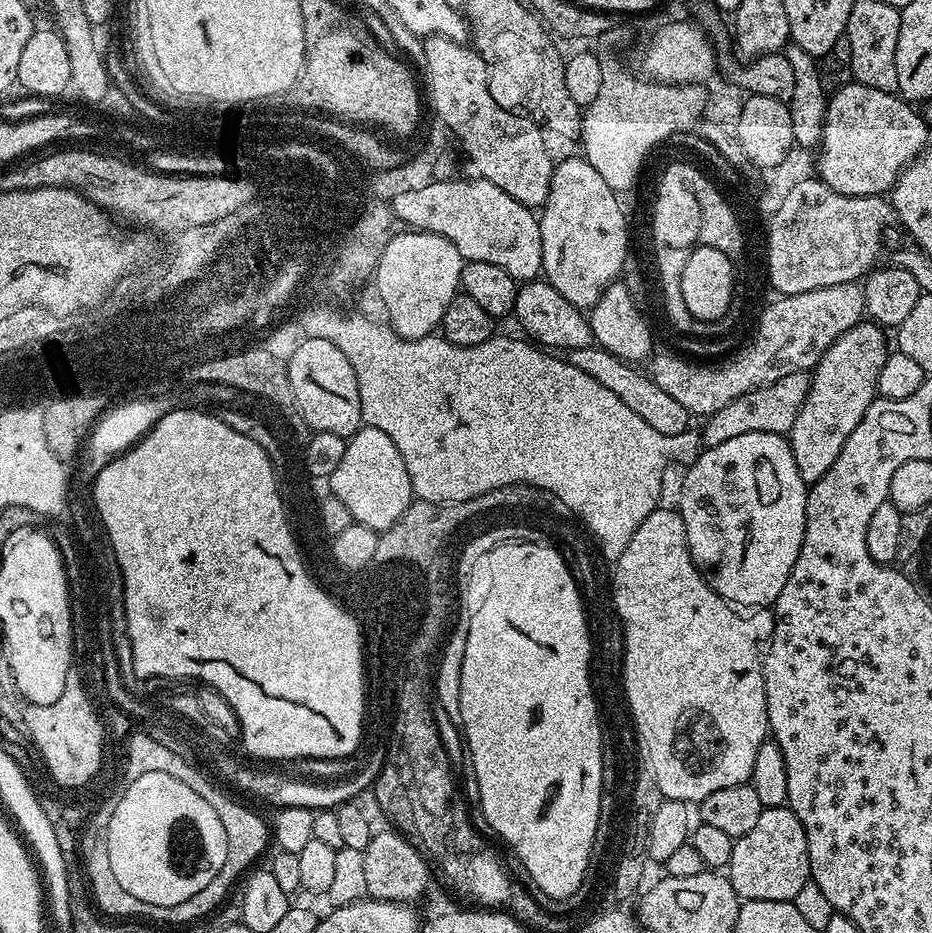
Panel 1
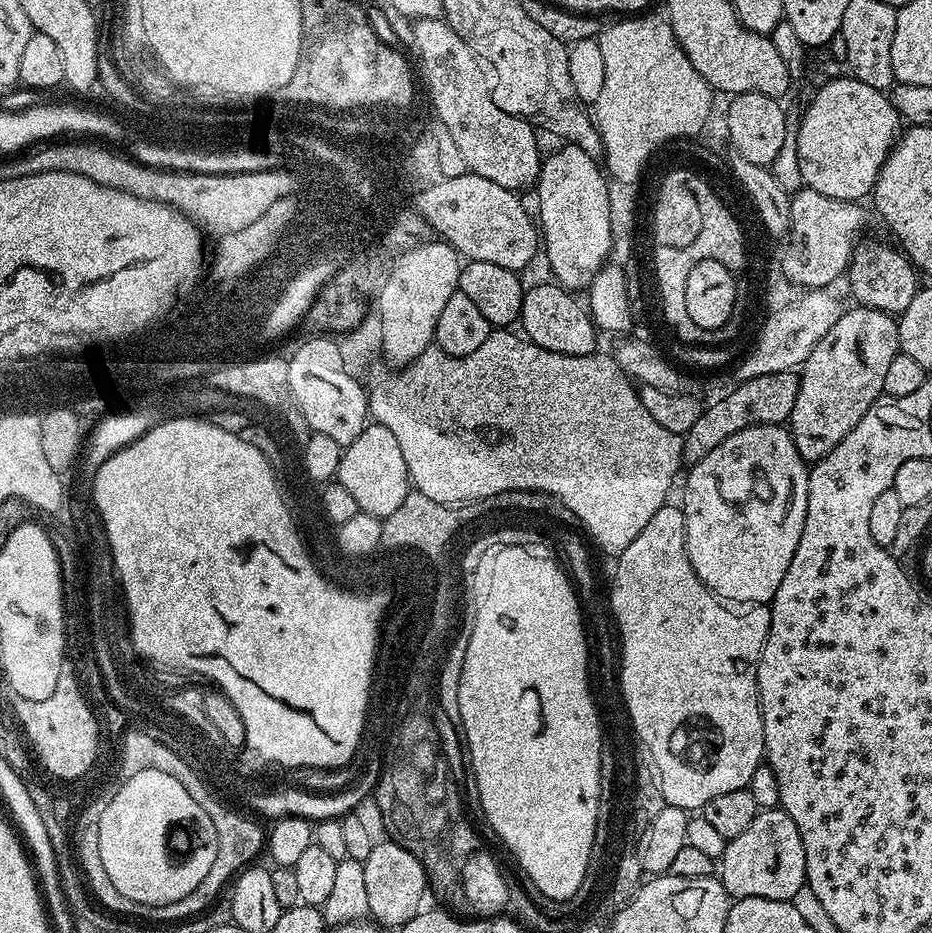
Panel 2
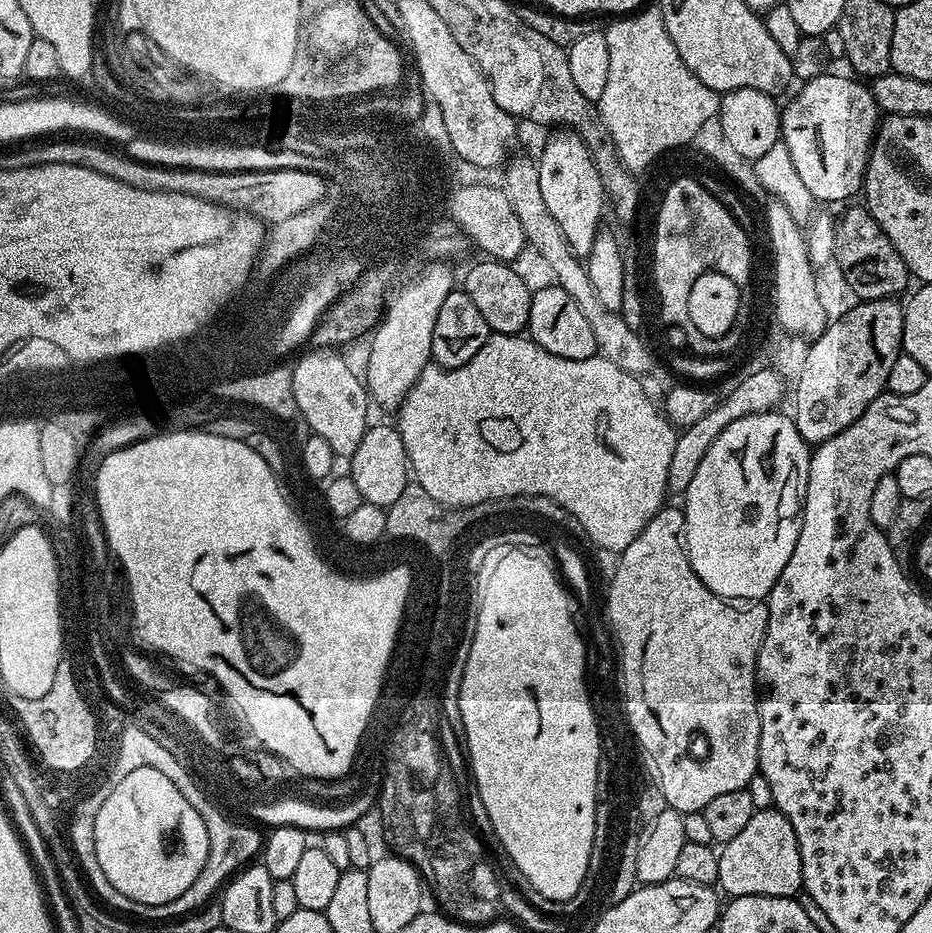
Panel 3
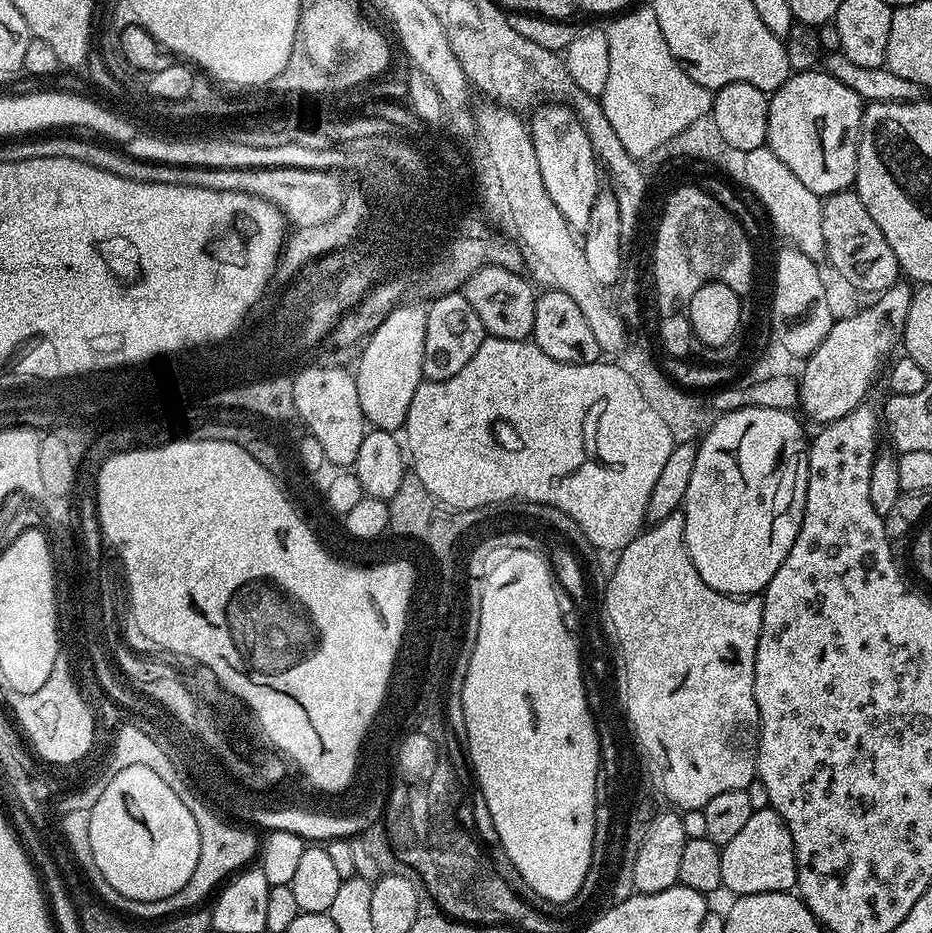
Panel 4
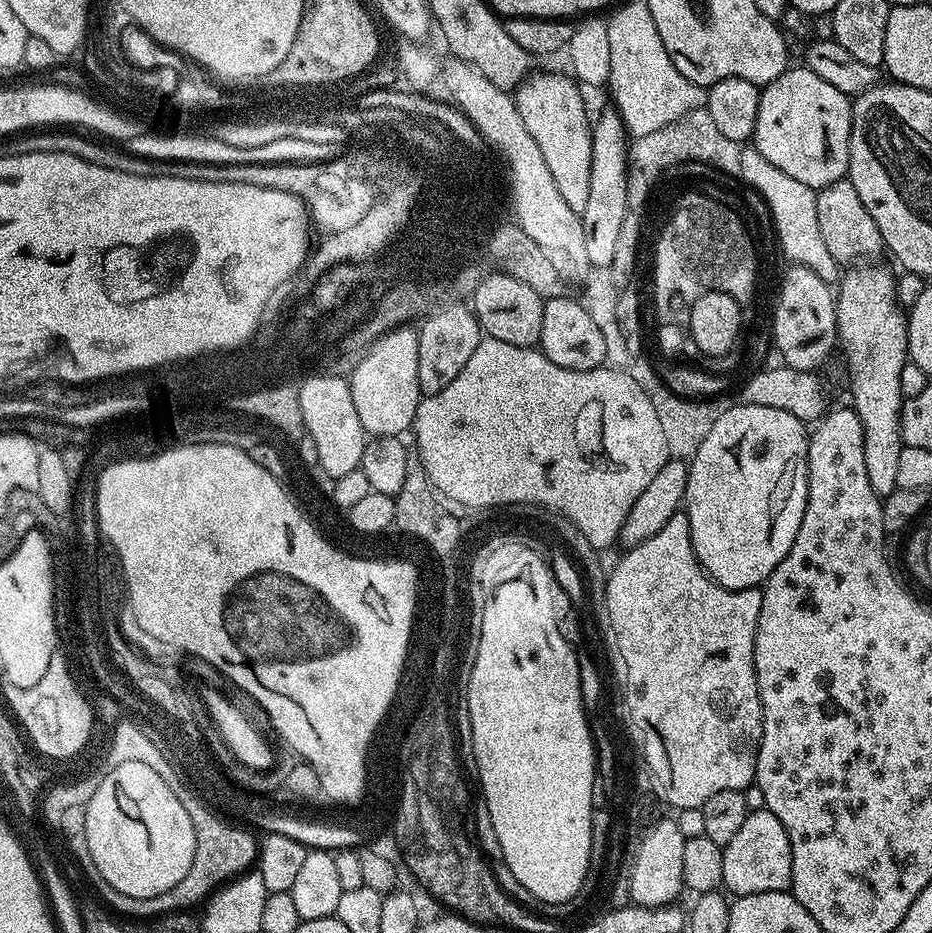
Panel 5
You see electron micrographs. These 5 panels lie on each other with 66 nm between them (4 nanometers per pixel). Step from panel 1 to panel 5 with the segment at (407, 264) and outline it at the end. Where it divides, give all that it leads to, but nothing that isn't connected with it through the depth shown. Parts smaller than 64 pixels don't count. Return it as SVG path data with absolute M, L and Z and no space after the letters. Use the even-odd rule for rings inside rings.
M401 326L393 328L391 332L381 336L360 356L358 366L351 369L350 383L354 398L354 410L358 410L358 418L362 418L362 426L369 437L400 436L409 431L422 399L422 393L418 386L417 333L411 327Z

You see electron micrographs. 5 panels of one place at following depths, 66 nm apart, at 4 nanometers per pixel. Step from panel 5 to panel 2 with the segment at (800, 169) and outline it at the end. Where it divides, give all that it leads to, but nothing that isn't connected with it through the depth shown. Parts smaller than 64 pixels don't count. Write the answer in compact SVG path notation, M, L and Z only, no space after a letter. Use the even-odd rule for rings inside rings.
M841 74L835 80L826 80L819 85L816 97L808 104L804 117L800 120L800 129L795 129L794 139L800 159L800 179L807 187L826 194L826 198L860 202L871 197L872 187L886 162L888 153L898 139L902 128L902 117L896 112L891 99L881 89L866 86L851 75Z

